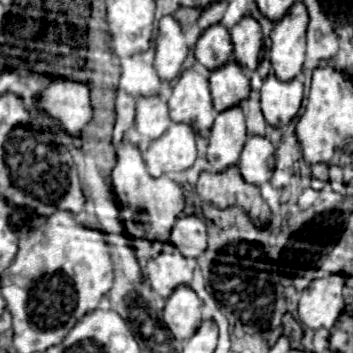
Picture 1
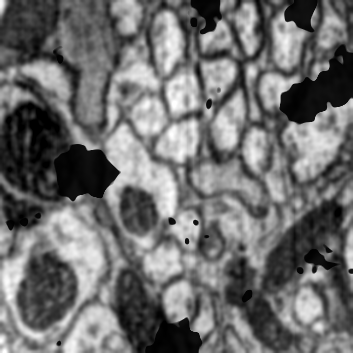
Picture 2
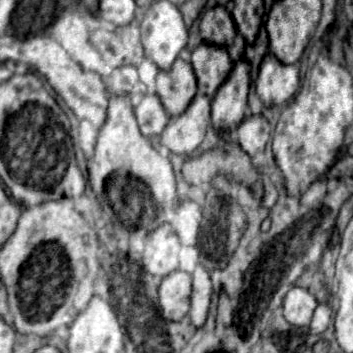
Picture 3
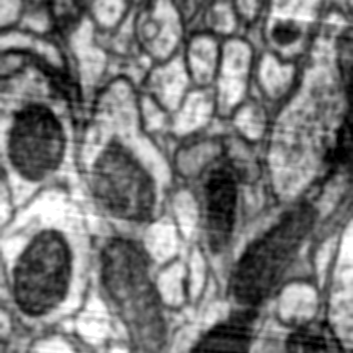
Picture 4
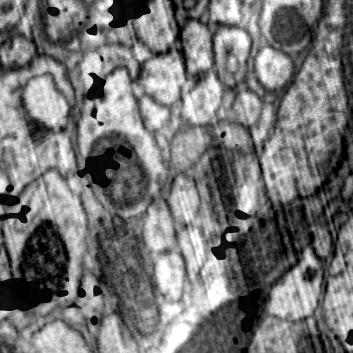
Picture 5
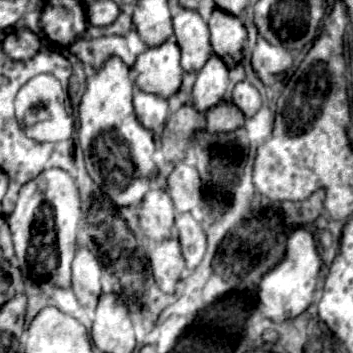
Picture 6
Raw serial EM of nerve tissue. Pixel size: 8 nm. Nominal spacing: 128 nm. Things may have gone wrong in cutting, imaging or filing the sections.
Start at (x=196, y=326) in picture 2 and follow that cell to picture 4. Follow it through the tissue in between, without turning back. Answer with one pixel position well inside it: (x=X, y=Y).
(x=198, y=265)

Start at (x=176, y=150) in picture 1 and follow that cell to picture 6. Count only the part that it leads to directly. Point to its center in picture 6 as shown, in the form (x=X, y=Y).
(x=211, y=83)

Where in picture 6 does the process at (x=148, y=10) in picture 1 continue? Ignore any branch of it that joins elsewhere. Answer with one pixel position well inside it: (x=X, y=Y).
(x=102, y=14)

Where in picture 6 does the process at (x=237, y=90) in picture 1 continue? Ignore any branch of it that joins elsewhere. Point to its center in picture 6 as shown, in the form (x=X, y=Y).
(x=192, y=32)

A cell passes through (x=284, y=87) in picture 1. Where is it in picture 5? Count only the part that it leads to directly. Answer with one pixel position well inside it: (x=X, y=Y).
(x=274, y=69)

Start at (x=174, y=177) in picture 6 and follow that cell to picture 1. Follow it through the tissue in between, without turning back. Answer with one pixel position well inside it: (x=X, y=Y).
(x=188, y=235)

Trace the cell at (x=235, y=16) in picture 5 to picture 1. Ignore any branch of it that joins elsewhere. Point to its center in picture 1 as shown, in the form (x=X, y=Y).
(x=215, y=47)

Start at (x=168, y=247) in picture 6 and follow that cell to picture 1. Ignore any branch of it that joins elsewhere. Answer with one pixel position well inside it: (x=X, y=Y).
(x=183, y=311)

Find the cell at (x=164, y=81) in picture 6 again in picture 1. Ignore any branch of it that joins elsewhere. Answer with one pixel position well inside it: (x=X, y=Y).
(x=191, y=103)

